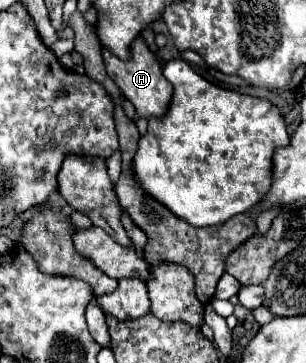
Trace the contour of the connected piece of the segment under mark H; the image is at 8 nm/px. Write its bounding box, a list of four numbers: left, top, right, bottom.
[102,38,172,118]

